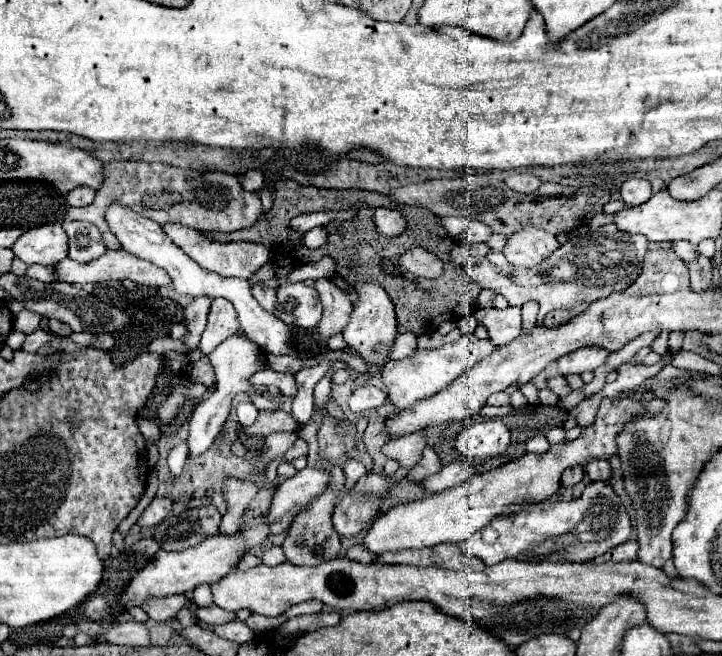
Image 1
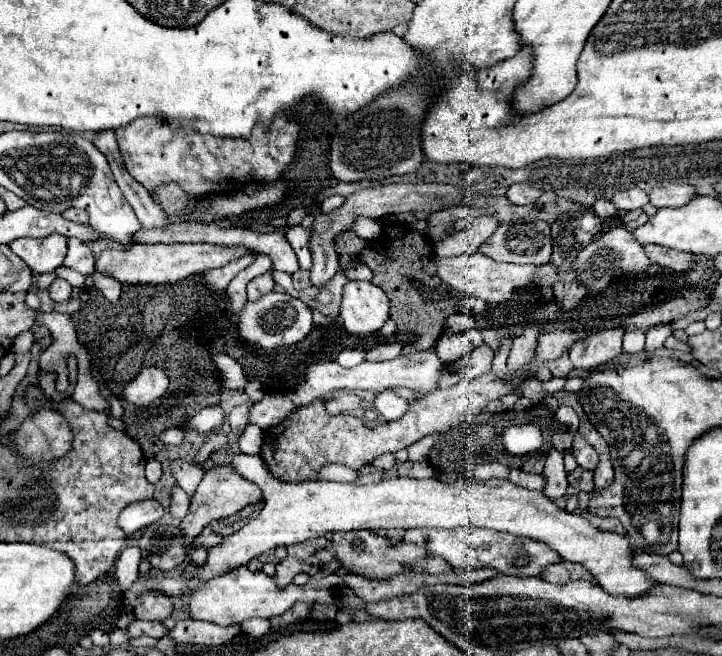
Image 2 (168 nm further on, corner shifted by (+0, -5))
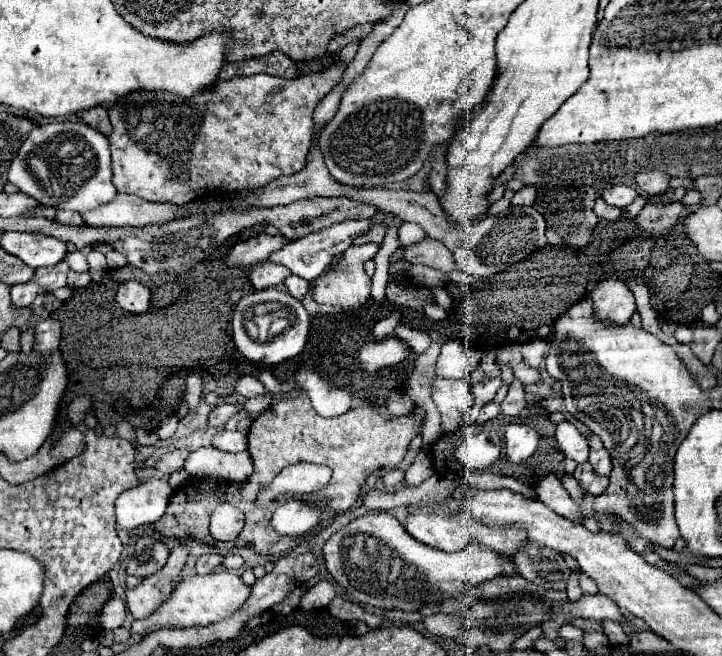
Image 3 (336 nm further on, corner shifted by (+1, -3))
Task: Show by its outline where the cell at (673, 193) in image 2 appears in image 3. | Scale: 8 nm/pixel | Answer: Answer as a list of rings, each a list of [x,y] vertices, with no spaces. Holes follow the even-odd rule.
[[[650,171],[650,173],[640,173],[636,177],[636,183],[638,187],[646,193],[646,195],[652,195],[652,197],[658,197],[658,195],[664,195],[668,189],[670,189],[670,177],[662,171]]]

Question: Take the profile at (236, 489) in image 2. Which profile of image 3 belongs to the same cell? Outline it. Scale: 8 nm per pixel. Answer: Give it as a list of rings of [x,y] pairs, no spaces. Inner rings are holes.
[[[180,541],[172,549],[168,563],[158,573],[146,577],[138,587],[126,591],[126,607],[134,619],[148,619],[162,603],[166,603],[166,599],[174,591],[174,585],[180,579],[186,559],[188,547],[184,541]]]

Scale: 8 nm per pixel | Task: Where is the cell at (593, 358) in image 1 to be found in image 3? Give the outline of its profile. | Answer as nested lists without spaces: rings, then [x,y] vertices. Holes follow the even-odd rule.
[[[604,281],[592,293],[594,319],[610,325],[626,325],[636,311],[634,295],[622,281]]]

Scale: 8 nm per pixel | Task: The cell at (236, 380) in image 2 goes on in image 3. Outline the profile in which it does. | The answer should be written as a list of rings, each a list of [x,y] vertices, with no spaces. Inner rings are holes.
[[[242,375],[242,377],[236,381],[234,391],[238,391],[240,395],[244,395],[244,397],[248,397],[248,399],[266,393],[266,389],[262,387],[262,383],[260,383],[256,377],[252,377],[252,375]]]

